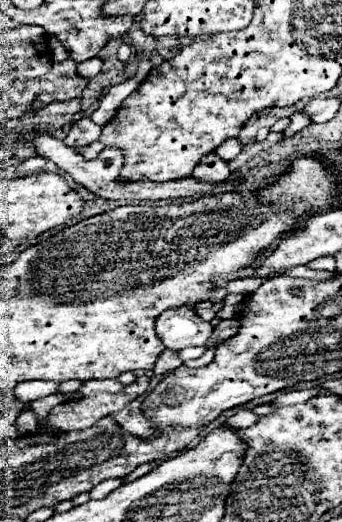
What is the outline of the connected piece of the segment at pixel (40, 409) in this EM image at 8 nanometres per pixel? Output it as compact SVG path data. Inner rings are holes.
M55 393L53 396L47 396L47 398L41 398L41 400L33 400L29 404L29 408L39 416L39 422L43 422L43 418L47 418L49 410L55 408L57 404L63 404L67 400L65 394Z

